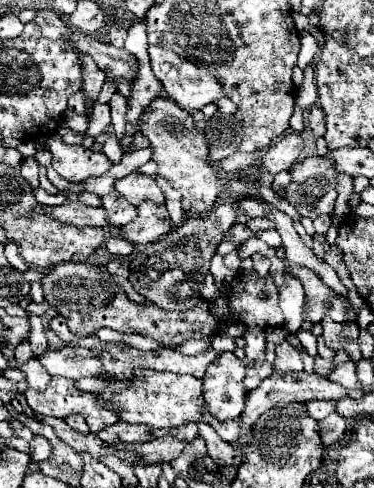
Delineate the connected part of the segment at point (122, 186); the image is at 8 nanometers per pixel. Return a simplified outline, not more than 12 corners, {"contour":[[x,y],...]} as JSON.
{"contour":[[131,172],[115,190],[133,206],[143,200],[165,202],[153,176]]}

